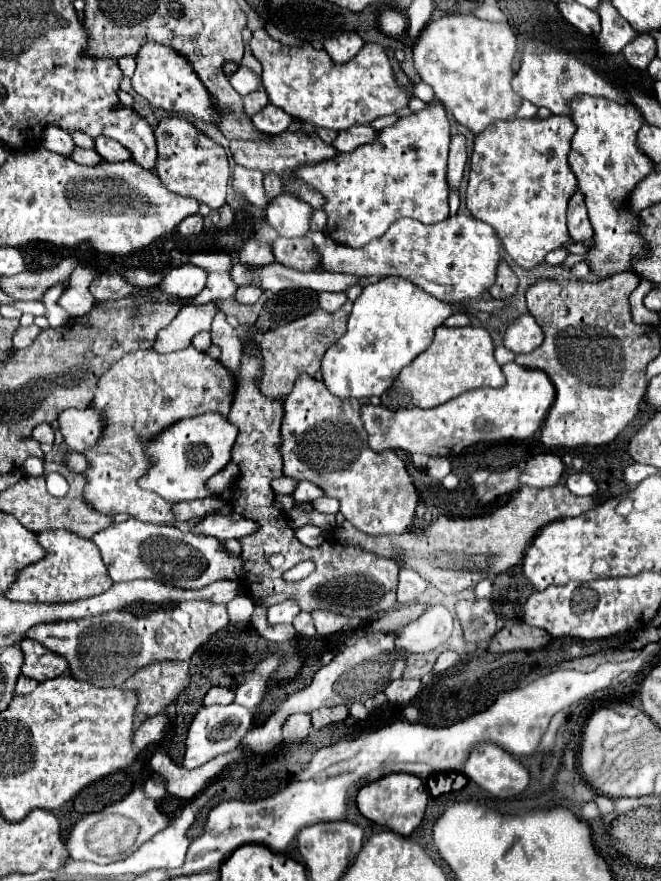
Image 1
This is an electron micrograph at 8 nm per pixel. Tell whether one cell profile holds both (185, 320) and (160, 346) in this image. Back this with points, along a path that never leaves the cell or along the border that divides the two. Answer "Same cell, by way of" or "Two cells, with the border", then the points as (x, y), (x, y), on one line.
Same cell, by way of (177, 337)

